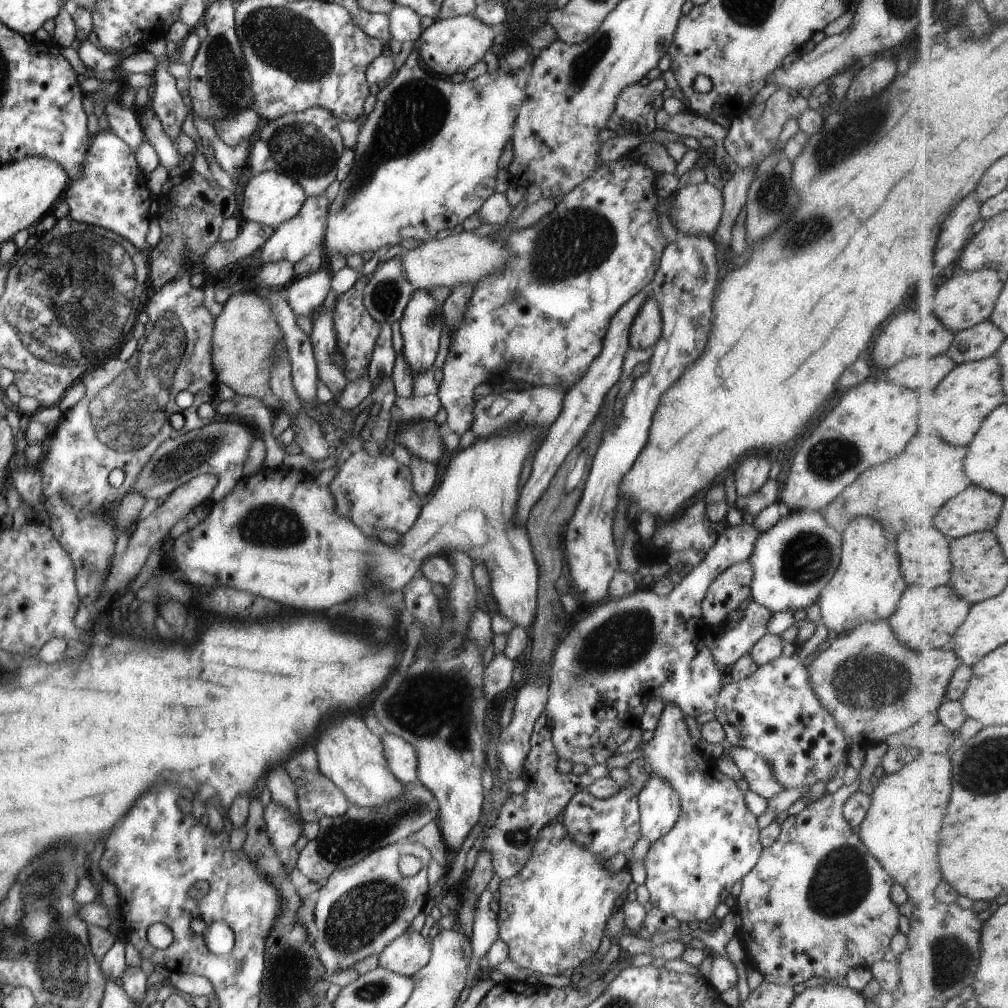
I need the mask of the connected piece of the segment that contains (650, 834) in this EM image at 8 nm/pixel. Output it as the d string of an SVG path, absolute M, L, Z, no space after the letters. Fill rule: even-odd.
M651 775L644 788L638 793L641 837L647 838L651 844L662 838L680 816L681 800L676 789L667 780Z

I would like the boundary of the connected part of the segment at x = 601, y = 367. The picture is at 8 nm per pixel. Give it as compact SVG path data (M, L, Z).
M646 286L638 294L629 298L616 311L616 314L611 318L600 354L592 361L582 380L565 392L560 416L558 416L554 424L549 426L548 436L546 436L544 444L540 446L540 450L536 452L536 458L532 462L534 464L532 474L526 480L524 488L520 490L520 502L518 502L518 512L516 512L516 522L518 524L524 524L526 522L528 512L532 510L532 506L536 504L536 500L540 498L540 494L548 488L552 476L556 474L556 470L560 468L560 464L564 462L564 458L568 456L568 452L578 444L578 440L582 438L582 434L593 423L595 416L600 412L605 402L605 395L608 390L619 380L620 375L624 371L623 360L626 351L630 347L629 338L633 320L636 318L640 307L648 298L650 298L650 289L649 286Z

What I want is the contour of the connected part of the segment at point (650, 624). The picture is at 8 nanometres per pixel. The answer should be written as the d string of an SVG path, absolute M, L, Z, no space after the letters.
M753 524L730 525L720 533L705 558L672 592L659 595L652 587L639 587L627 596L607 600L580 622L572 623L572 629L552 656L549 697L544 710L558 758L568 760L572 765L586 764L588 767L606 763L616 748L630 738L634 727L639 726L641 716L652 699L677 704L686 717L697 718L704 712L715 710L718 693L723 687L722 674L705 643L709 626L704 620L701 604L710 583L721 572L749 558L759 534Z

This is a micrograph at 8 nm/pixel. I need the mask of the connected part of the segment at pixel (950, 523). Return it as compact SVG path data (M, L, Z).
M973 484L942 508L936 526L949 539L993 531L1006 502L1002 495Z

